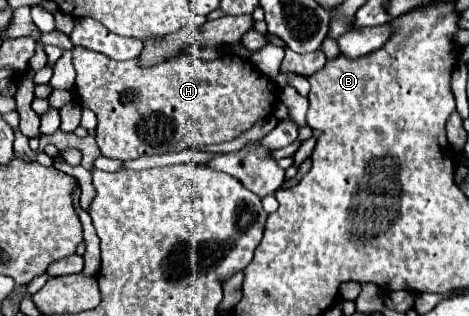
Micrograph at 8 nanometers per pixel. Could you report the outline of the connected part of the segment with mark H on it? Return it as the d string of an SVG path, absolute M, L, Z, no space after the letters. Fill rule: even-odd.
M74 46L72 48L72 62L74 62L74 68L76 68L76 92L78 92L78 98L80 98L80 104L86 106L88 110L92 110L98 118L98 126L96 126L96 142L102 150L102 156L106 158L116 158L116 160L134 160L134 158L140 158L144 154L148 156L154 156L154 154L170 154L170 152L180 152L180 150L186 150L186 148L194 148L194 146L210 146L210 144L220 144L220 142L228 142L228 140L234 140L238 136L242 136L244 132L248 132L256 122L264 120L264 118L270 118L272 112L274 112L274 106L278 102L278 86L272 78L264 76L256 66L250 64L250 60L246 58L240 58L240 56L220 56L216 60L202 60L202 58L194 58L194 56L186 56L186 54L180 54L180 56L172 56L168 60L164 60L162 64L154 64L154 66L140 66L138 64L138 58L132 58L132 60L122 60L122 62L116 62L116 60L110 60L106 54L102 52L94 52L94 50L88 50L88 48L82 48L82 46Z

